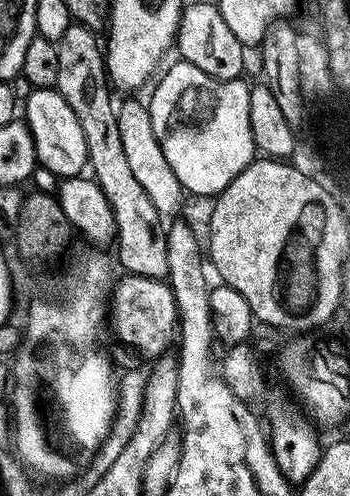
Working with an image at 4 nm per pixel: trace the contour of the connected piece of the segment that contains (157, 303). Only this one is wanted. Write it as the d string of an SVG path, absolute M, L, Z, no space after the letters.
M122 275L118 284L111 288L111 299L107 312L111 317L113 332L133 352L160 358L170 351L169 343L174 343L179 332L177 303L172 288L164 279L156 276Z

